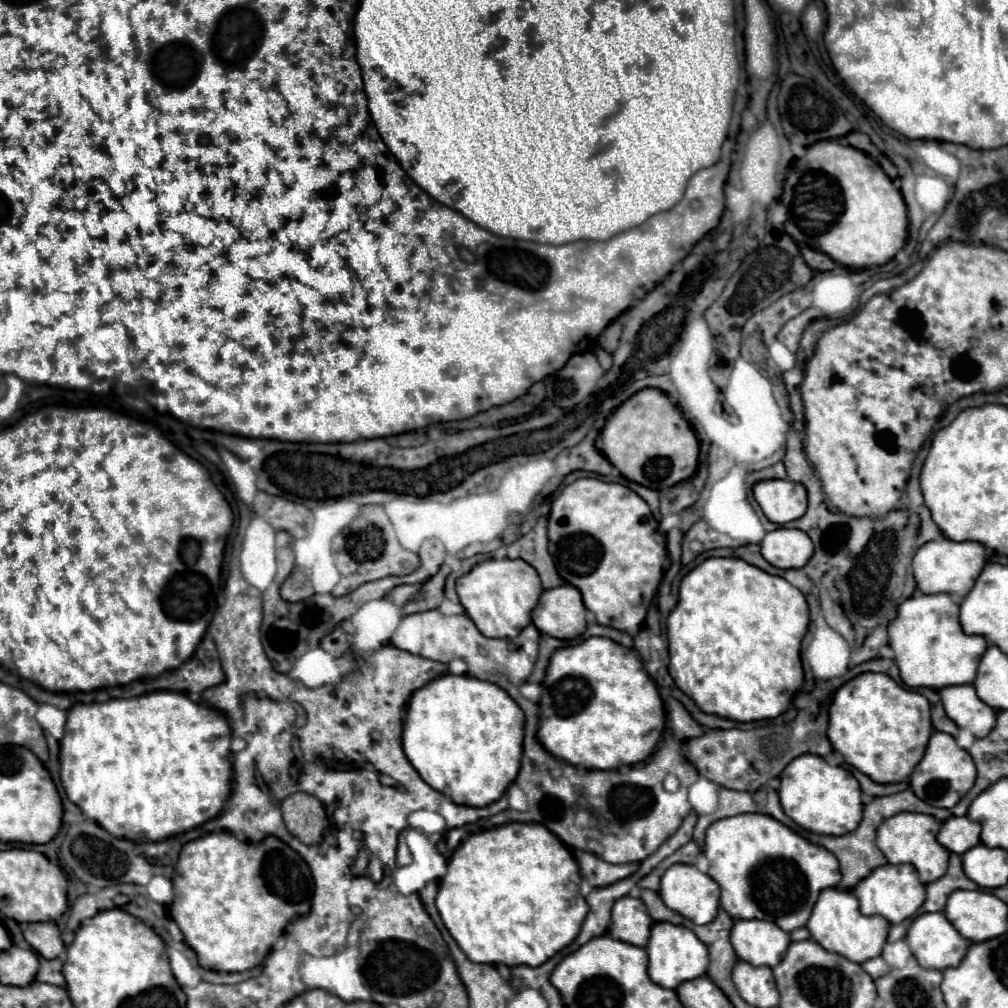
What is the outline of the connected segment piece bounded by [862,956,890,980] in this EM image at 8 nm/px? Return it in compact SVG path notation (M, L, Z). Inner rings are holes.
M876 956L876 958L872 958L872 960L866 960L864 964L862 964L862 968L876 980L876 978L880 978L882 974L888 974L890 972L890 966L880 958L880 956Z

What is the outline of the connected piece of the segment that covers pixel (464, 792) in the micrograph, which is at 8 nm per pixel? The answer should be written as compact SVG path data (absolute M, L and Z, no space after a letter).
M444 674L412 694L404 720L402 746L410 764L434 790L450 796L456 804L488 806L490 802L496 802L514 782L520 770L522 738L524 712L500 686L472 676Z

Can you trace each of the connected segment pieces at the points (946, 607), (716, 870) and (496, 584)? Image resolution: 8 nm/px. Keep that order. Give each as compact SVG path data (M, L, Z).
M914 594L898 606L898 616L888 624L890 646L896 654L900 678L910 688L928 686L934 690L958 684L972 684L978 662L988 648L986 638L968 636L958 620L958 604L948 594Z
M738 814L714 822L706 830L704 856L710 862L708 874L720 884L720 904L732 918L774 920L784 932L806 926L818 894L842 878L838 858L830 850L808 842L768 814Z
M486 560L476 564L456 582L456 590L466 614L488 638L516 638L530 624L532 608L538 604L542 584L538 572L522 560Z

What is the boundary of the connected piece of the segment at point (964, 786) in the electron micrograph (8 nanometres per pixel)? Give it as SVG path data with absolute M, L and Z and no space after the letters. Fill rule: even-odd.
M934 732L928 742L924 758L910 776L910 786L912 792L926 804L938 808L952 808L974 786L974 780L976 780L976 766L972 756L964 748L960 748L950 734Z

